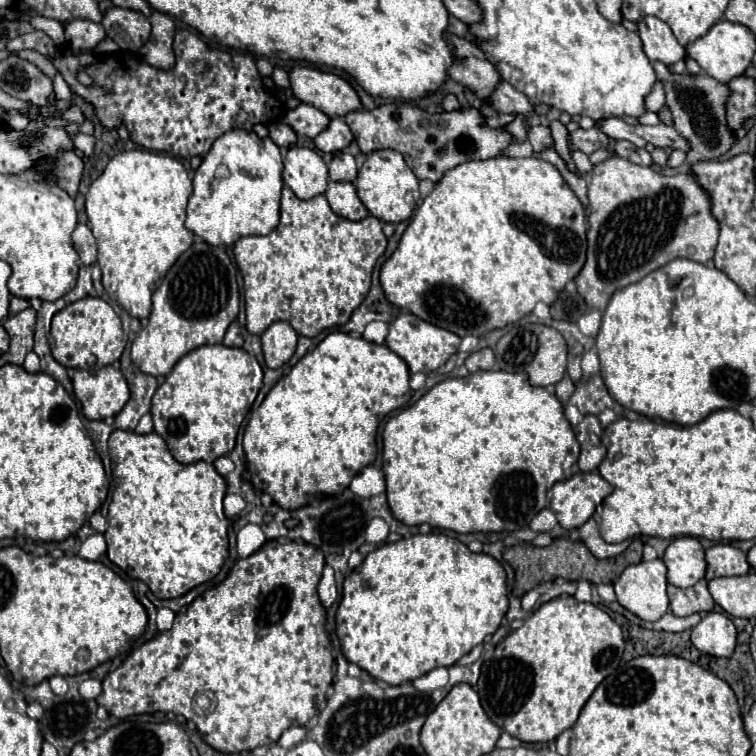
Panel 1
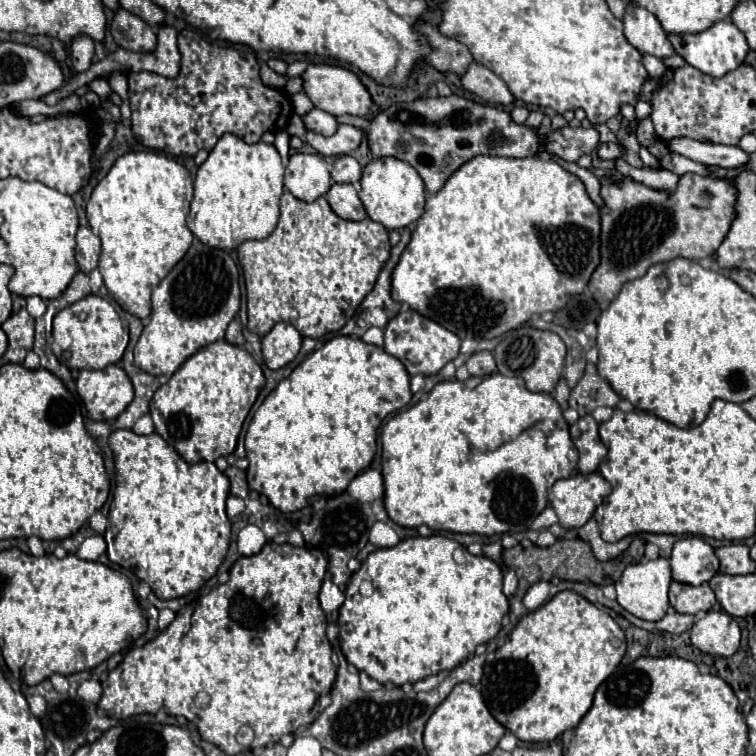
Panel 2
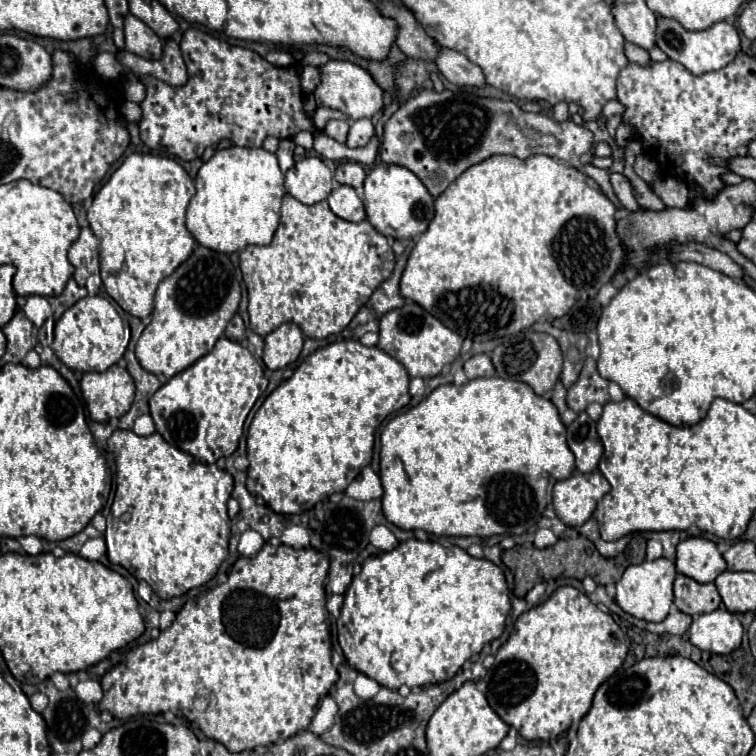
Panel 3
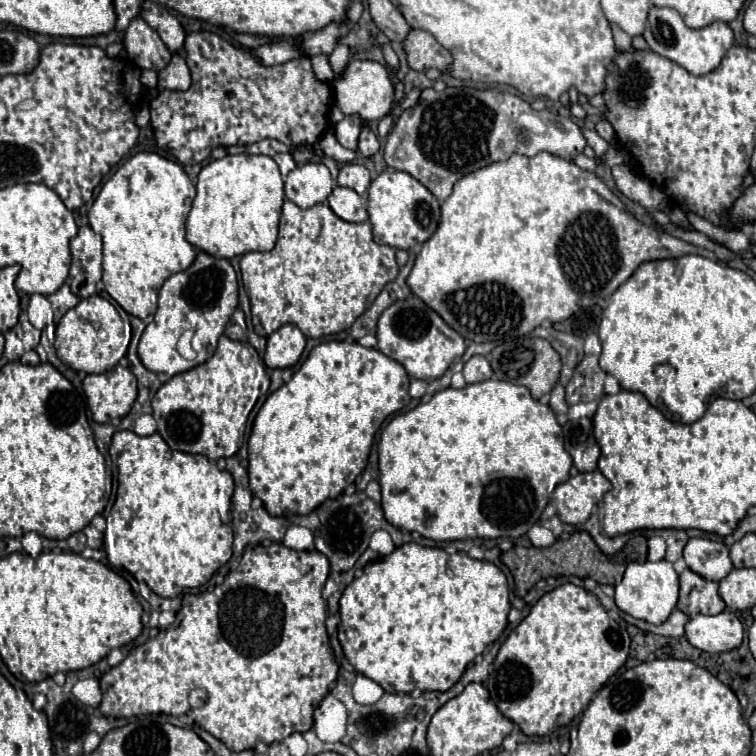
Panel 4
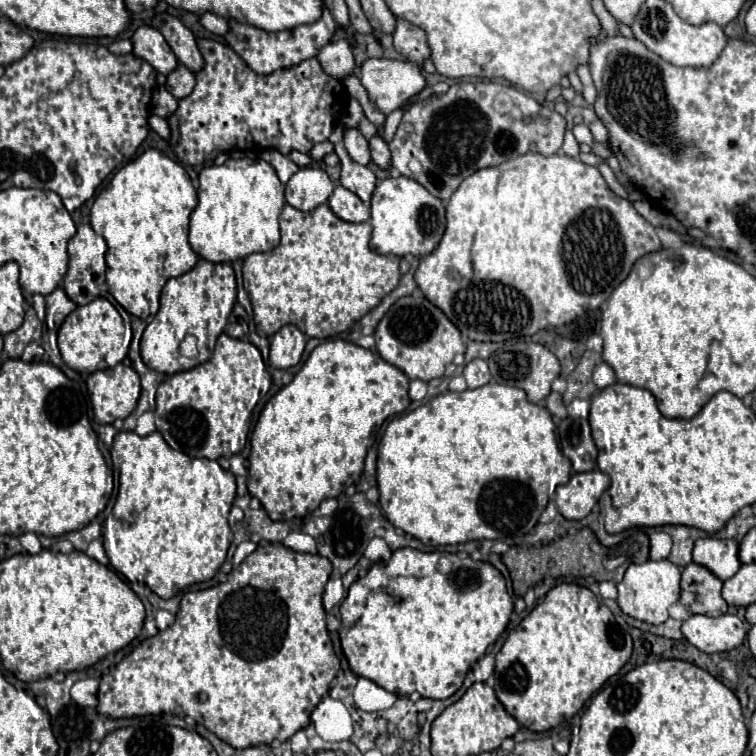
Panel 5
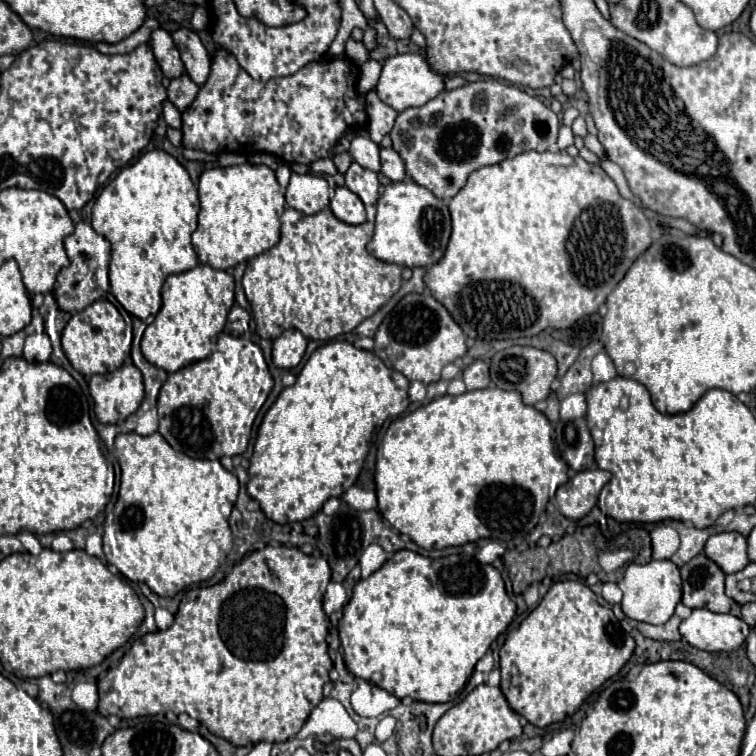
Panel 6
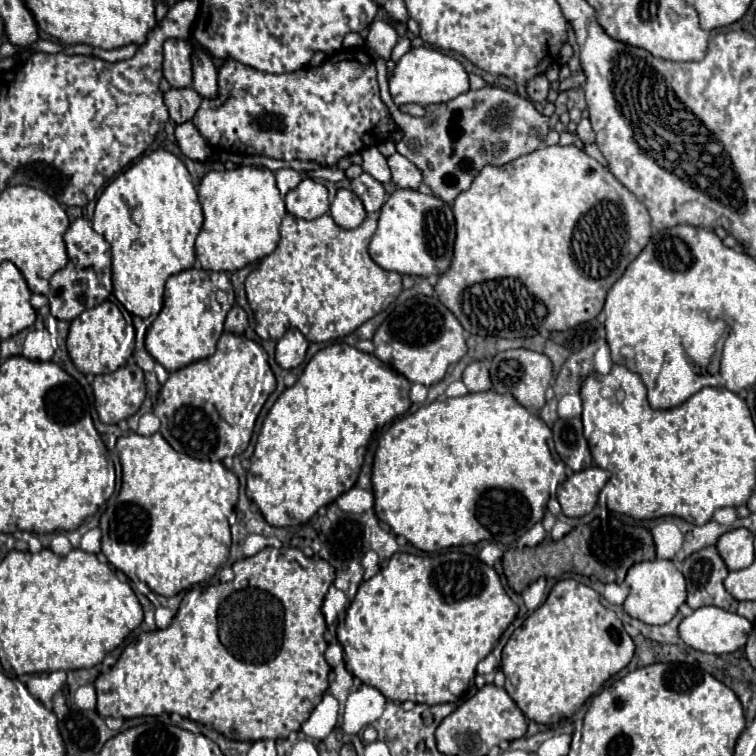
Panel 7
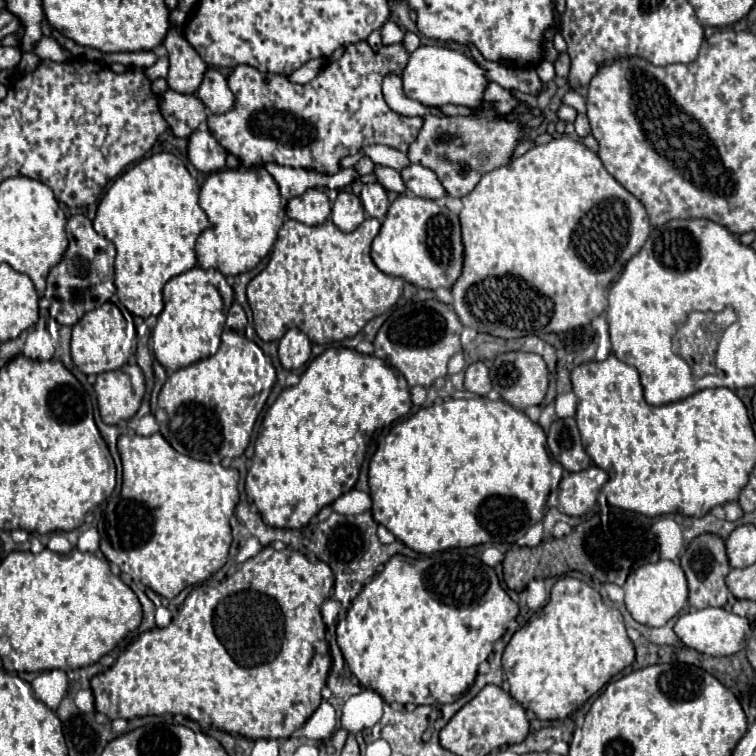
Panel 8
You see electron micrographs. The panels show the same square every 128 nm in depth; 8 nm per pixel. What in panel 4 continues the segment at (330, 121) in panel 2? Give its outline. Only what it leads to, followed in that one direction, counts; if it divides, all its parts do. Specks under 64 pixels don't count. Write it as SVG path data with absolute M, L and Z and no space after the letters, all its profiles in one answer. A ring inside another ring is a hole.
M350 114L346 116L342 122L338 122L336 126L336 140L348 148L348 150L358 150L358 138L360 138L360 124L362 124L362 118L358 114Z

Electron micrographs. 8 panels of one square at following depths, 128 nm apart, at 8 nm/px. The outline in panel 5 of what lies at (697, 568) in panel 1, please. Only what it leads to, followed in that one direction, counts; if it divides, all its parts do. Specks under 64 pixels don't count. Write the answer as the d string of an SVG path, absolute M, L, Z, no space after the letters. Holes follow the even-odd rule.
M700 538L694 544L692 560L706 566L720 580L728 580L734 576L742 562L738 558L738 542L732 538Z

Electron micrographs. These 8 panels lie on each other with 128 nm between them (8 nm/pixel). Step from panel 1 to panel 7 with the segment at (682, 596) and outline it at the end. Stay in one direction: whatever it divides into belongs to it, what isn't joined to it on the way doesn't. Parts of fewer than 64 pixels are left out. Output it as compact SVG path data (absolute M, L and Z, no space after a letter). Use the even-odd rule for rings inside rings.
M706 546L694 554L690 554L682 562L682 574L688 584L688 600L686 604L696 610L702 606L718 606L728 610L732 604L732 596L724 588L724 578L728 576L728 568L718 554L716 546Z

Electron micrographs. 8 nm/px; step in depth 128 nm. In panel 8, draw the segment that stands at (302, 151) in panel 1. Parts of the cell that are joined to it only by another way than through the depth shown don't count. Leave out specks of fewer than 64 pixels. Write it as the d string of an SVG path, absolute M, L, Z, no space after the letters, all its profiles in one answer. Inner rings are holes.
M310 188L306 194L296 196L286 206L288 218L298 220L306 226L318 226L330 218L332 204L322 190Z

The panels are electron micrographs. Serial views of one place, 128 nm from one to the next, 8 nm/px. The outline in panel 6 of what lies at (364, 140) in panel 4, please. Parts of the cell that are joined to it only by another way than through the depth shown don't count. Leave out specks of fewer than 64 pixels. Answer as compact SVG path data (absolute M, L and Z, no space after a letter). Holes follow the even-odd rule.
M382 148L380 150L380 160L382 160L382 174L388 176L392 182L402 182L406 180L406 166L400 154L392 148Z

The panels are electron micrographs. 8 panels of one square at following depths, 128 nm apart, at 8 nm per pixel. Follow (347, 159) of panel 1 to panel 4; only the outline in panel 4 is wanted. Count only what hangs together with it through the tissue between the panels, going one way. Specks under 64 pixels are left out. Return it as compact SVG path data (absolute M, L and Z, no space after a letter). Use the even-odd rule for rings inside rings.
M344 164L344 166L340 168L338 184L356 190L360 196L366 196L368 188L370 188L370 182L372 182L370 172L368 172L366 166L362 166L362 164Z

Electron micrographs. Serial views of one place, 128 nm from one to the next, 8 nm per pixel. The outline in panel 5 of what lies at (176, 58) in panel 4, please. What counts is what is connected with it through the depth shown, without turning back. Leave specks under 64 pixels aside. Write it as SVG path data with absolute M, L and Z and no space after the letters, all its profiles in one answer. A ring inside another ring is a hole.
M178 64L178 68L168 74L166 90L168 90L176 100L182 100L184 96L188 96L194 86L196 86L194 74L192 74L188 68L184 68L182 64Z

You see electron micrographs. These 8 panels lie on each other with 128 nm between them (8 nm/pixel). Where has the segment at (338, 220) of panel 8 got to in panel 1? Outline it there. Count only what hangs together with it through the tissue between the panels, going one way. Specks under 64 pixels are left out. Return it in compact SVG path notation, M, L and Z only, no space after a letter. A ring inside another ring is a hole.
M330 182L324 196L326 196L330 208L342 218L364 220L368 216L368 210L360 202L352 182Z

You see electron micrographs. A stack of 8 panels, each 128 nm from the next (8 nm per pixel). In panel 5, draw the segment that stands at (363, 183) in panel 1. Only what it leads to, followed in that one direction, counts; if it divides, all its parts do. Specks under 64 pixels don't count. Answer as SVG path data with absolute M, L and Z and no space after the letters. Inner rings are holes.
M406 176L382 180L372 194L370 212L370 224L374 228L370 248L378 254L394 254L398 258L412 254L416 258L424 258L436 250L446 230L444 202L432 196L422 184Z

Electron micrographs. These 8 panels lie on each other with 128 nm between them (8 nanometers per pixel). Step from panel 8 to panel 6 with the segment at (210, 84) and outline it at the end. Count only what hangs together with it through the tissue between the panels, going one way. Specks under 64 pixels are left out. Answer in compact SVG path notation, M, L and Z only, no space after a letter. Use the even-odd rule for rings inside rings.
M180 28L172 34L176 48L180 50L182 62L186 66L186 74L198 84L206 84L208 74L210 74L210 56L204 48L204 44L200 42L198 34L190 28Z

